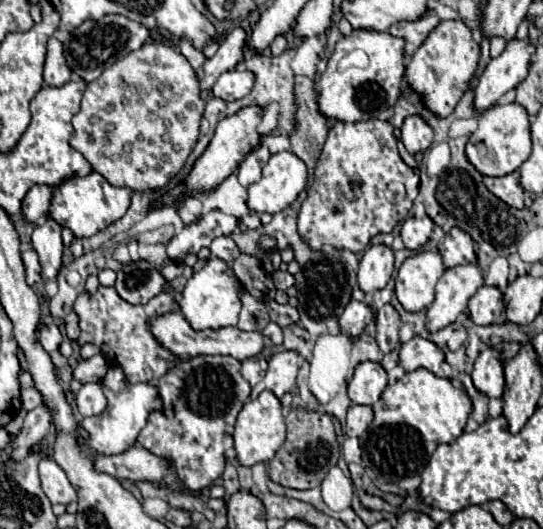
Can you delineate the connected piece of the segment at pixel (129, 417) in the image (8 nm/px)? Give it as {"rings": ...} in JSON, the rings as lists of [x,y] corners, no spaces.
{"rings":[[[117,365],[109,367],[109,371],[103,377],[101,385],[103,385],[103,391],[105,391],[105,397],[107,397],[109,405],[107,405],[107,409],[101,415],[83,417],[77,423],[77,427],[89,435],[89,437],[77,435],[77,441],[81,445],[93,449],[95,453],[101,453],[101,455],[117,455],[117,453],[123,453],[125,449],[129,449],[135,443],[139,431],[145,427],[145,421],[147,421],[149,413],[153,409],[161,409],[163,403],[161,403],[159,393],[157,393],[157,389],[153,385],[147,385],[147,383],[131,385],[131,383],[127,383],[123,371]]]}

